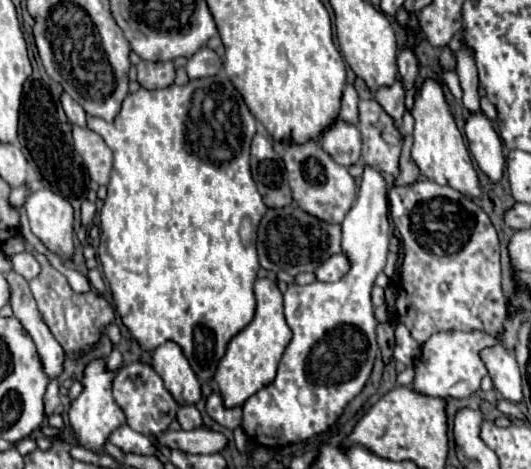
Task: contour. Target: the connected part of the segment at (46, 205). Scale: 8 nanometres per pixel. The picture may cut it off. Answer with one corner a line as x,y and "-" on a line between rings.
43,188
27,198
27,216
31,232
57,256
69,258
73,254
73,208
71,204

